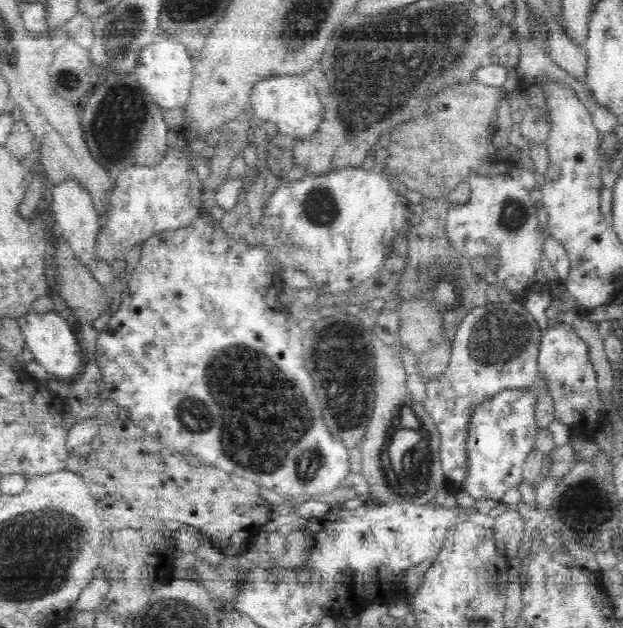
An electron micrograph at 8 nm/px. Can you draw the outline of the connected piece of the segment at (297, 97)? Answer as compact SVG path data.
M303 75L271 76L257 82L249 94L248 108L257 122L276 122L280 132L296 138L306 138L314 134L324 112L324 104L319 100L316 89Z

